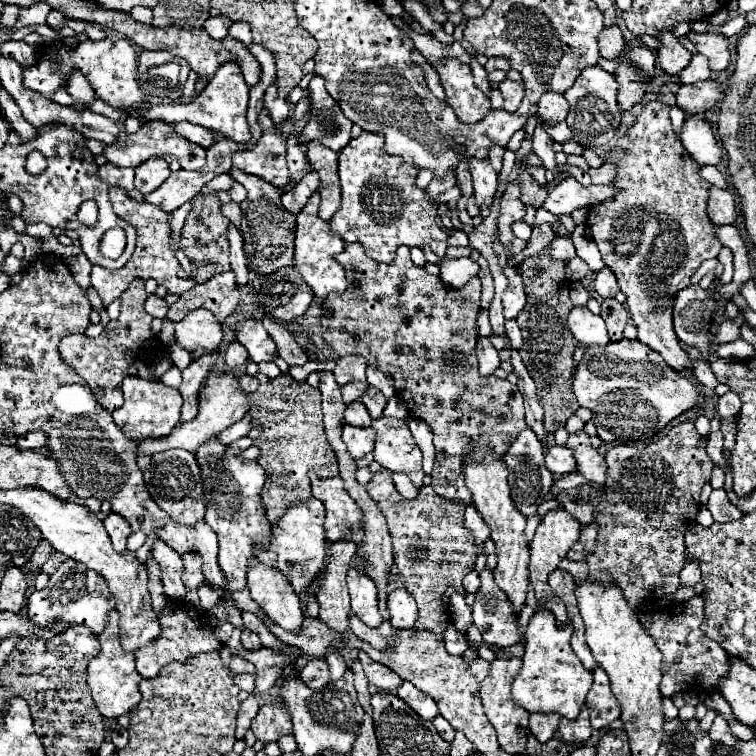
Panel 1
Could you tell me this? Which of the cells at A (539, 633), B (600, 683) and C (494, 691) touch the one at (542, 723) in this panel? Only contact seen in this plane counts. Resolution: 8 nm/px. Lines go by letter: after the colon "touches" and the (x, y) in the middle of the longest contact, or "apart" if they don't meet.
A: touches (547, 713)
B: apart
C: touches (528, 725)

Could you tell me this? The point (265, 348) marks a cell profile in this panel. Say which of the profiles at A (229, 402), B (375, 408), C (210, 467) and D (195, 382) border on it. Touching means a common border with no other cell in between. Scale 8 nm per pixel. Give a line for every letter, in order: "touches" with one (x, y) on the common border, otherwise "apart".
A: apart
B: apart
C: apart
D: apart

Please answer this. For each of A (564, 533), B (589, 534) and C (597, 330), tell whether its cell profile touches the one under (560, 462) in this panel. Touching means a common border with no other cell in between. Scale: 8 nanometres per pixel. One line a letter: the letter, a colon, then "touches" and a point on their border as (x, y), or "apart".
A: apart
B: apart
C: apart

